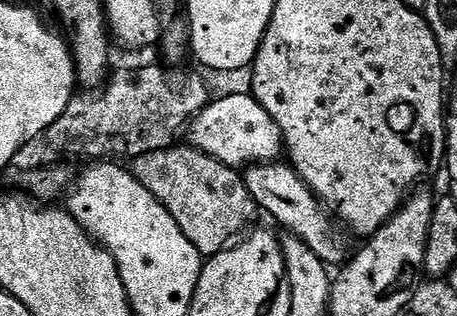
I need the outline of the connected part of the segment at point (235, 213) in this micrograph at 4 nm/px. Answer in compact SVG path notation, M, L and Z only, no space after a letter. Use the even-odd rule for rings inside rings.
M173 145L162 151L151 151L148 155L137 155L131 160L130 170L139 183L144 183L146 189L150 189L154 197L158 197L170 217L178 221L178 229L186 233L190 245L194 245L194 249L198 249L201 256L211 257L225 250L233 242L232 235L241 234L239 231L258 215L258 208L252 200L250 189L246 189L243 174L237 168L228 167L191 145L180 146Z

